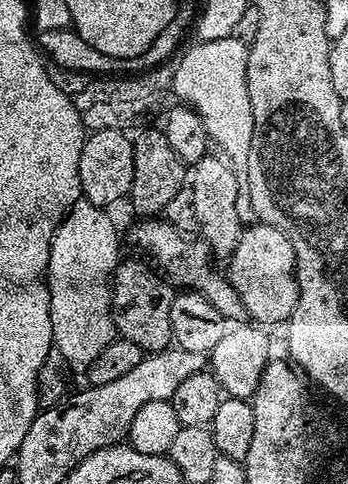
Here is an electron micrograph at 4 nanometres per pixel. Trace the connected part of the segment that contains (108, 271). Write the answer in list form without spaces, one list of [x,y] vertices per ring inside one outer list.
[[[79,199],[52,235],[45,279],[50,289],[53,348],[71,370],[87,369],[116,336],[110,314],[110,286],[120,260],[118,229],[106,213],[103,206]]]

